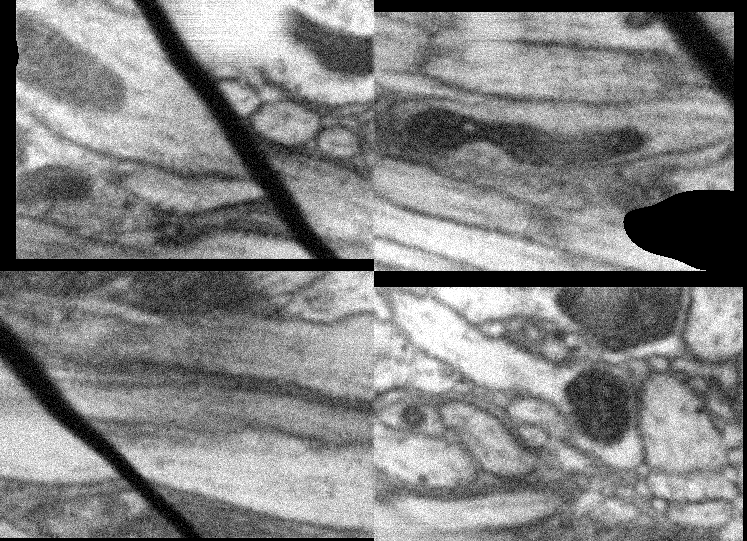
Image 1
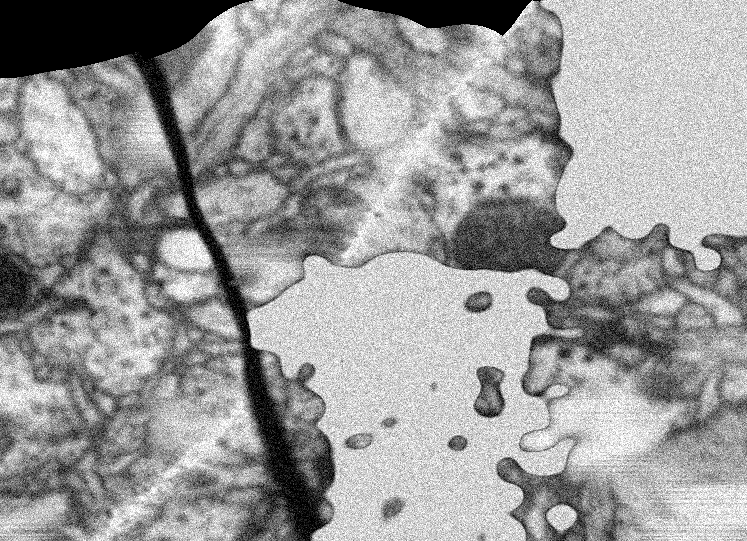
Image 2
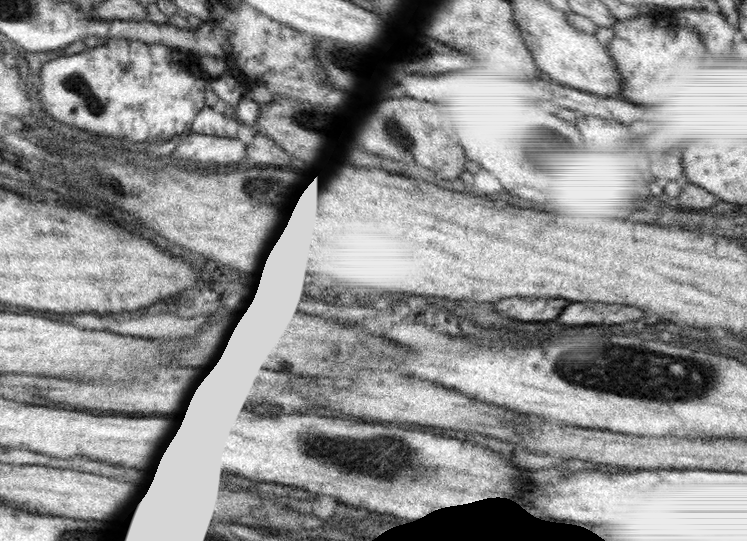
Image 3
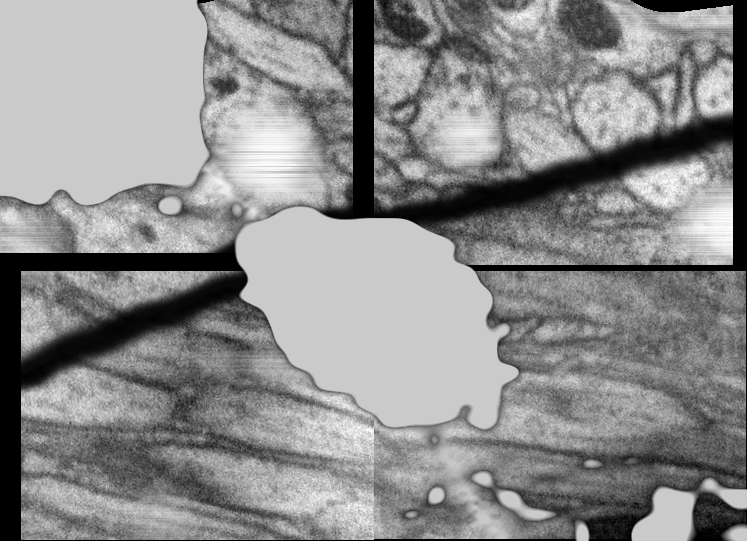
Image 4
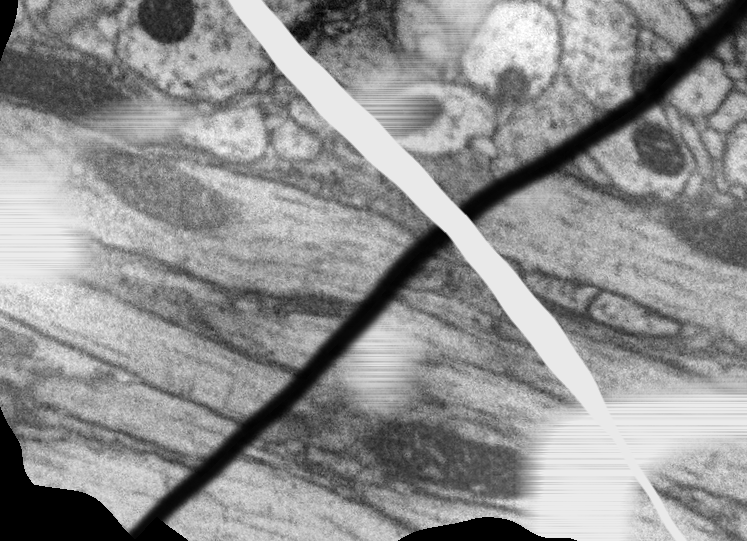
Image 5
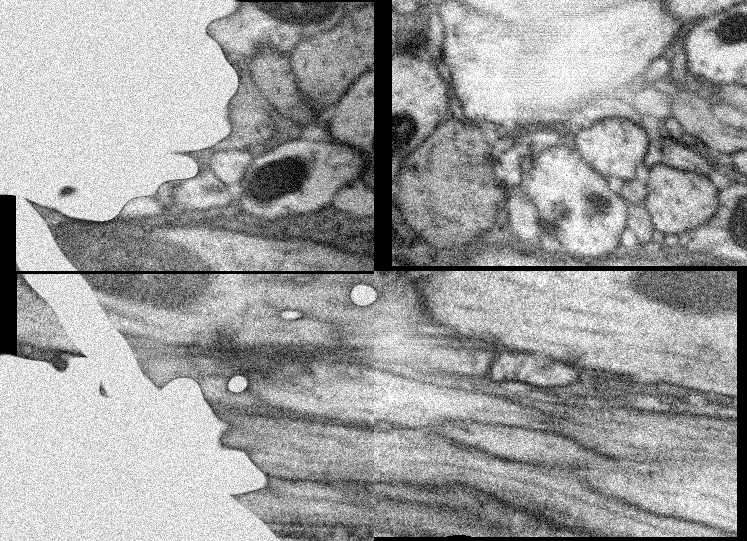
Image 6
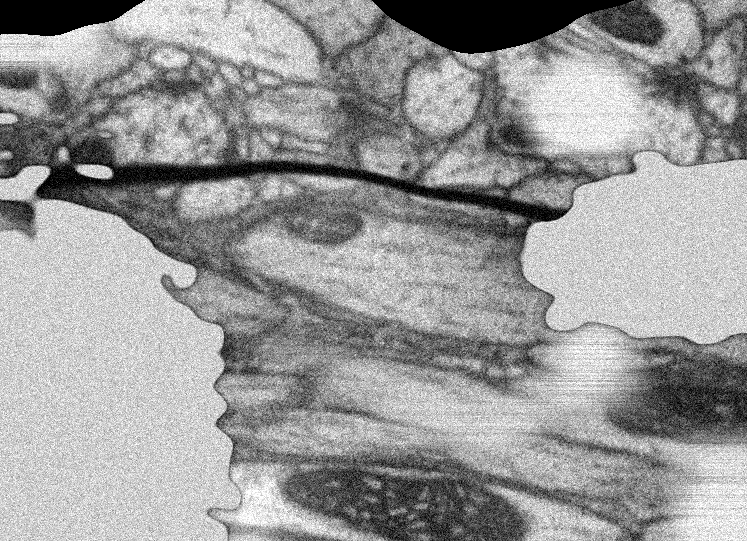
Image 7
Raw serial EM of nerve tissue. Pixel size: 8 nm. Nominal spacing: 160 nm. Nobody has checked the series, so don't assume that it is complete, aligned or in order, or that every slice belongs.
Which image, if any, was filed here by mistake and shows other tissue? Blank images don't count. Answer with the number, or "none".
2

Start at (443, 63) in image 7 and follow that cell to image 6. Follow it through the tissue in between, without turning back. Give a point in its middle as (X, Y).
(397, 101)

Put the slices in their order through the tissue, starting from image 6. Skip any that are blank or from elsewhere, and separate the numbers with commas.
6, 5, 7, 3, 4, 1

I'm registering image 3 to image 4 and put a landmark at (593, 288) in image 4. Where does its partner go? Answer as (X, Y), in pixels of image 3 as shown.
(650, 268)

